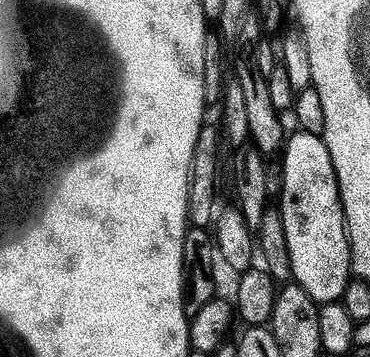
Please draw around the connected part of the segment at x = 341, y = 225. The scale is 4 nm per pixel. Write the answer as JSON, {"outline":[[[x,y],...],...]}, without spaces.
{"outline":[[[296,132],[287,137],[282,161],[288,171],[288,188],[280,192],[278,216],[288,220],[288,229],[283,229],[282,240],[288,243],[288,260],[292,263],[291,279],[310,294],[310,298],[321,306],[343,301],[349,284],[354,280],[352,273],[352,244],[348,241],[348,227],[338,186],[338,174],[334,170],[334,158],[326,146],[323,135],[312,132]]]}

